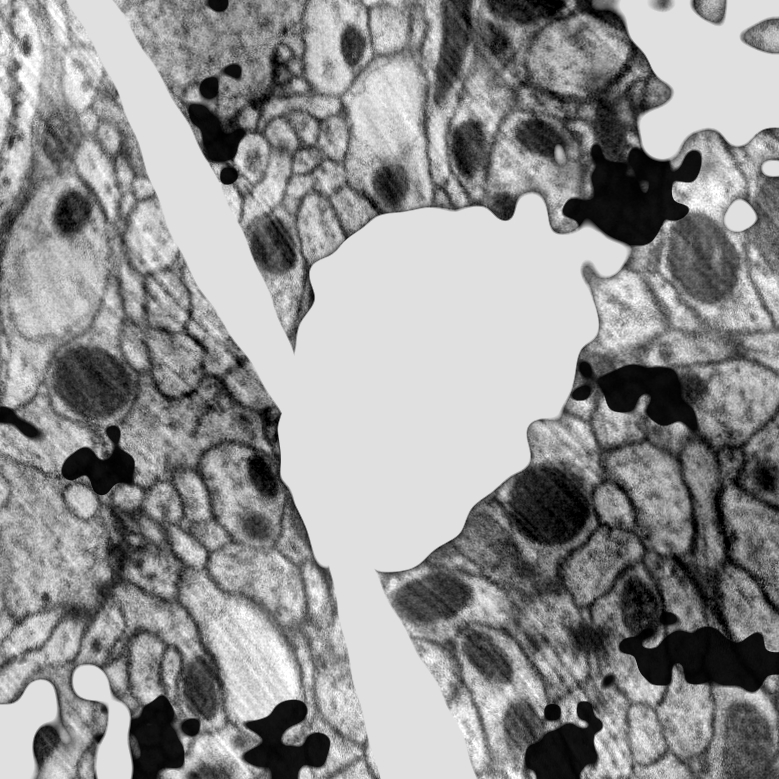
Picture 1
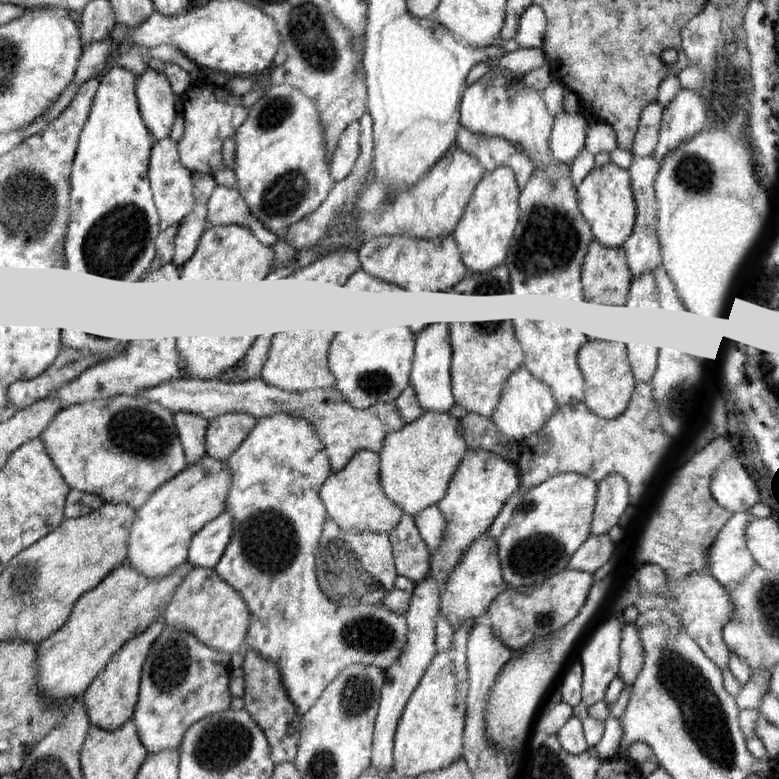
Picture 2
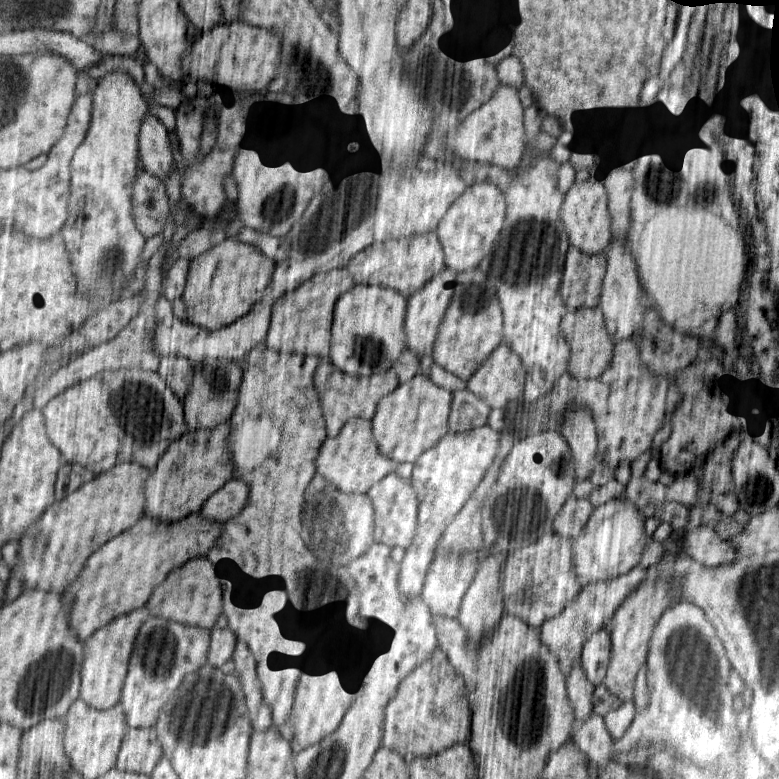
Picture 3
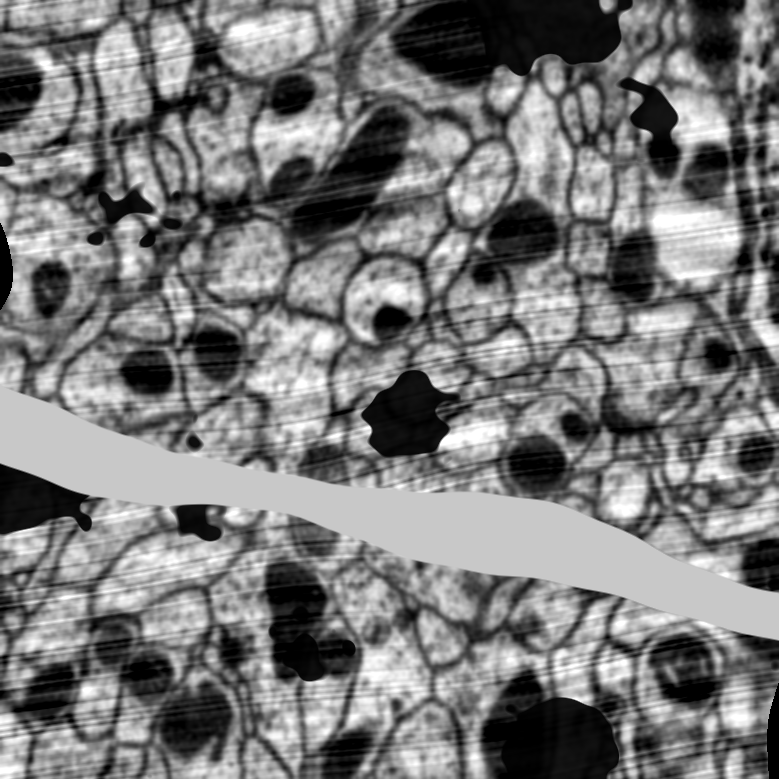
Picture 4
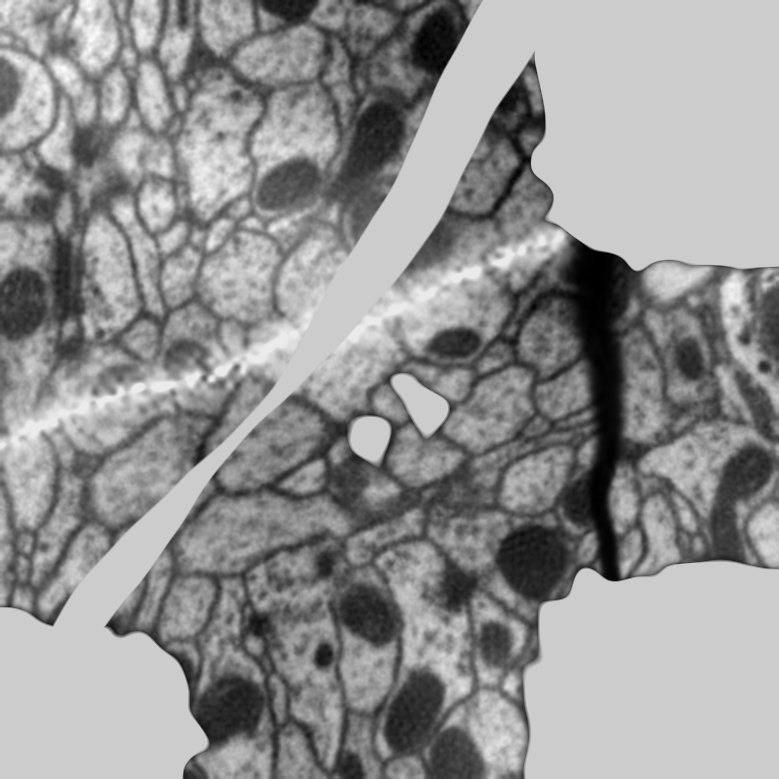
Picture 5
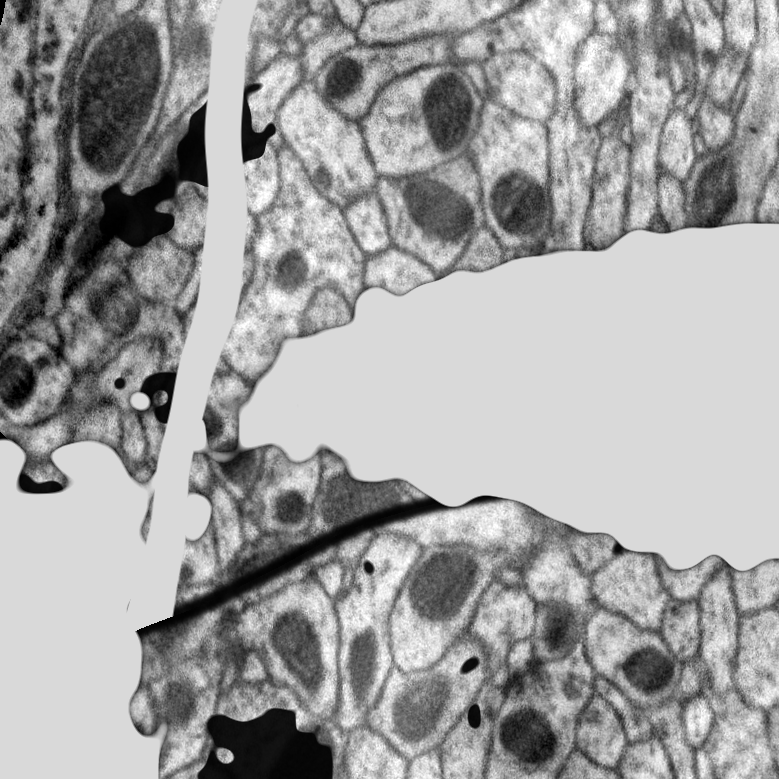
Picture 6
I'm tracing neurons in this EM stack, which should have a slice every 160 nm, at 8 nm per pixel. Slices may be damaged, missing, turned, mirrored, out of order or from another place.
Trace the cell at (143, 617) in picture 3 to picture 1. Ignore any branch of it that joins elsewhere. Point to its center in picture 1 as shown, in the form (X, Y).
(684, 617)

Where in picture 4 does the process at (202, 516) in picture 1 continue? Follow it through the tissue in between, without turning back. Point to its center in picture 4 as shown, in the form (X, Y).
(577, 374)

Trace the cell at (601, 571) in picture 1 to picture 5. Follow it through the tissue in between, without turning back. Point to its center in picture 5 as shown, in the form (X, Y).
(189, 601)

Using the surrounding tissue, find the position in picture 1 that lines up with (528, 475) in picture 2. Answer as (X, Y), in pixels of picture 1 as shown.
(261, 442)

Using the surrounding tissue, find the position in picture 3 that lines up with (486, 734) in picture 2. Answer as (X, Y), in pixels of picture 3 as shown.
(472, 704)

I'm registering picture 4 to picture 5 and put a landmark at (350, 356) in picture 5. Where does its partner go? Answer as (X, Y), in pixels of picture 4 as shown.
(317, 340)

